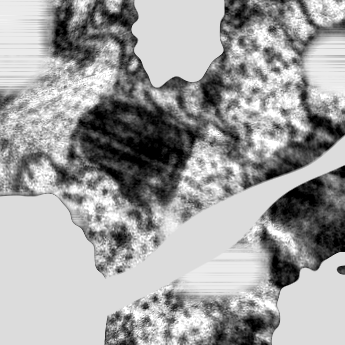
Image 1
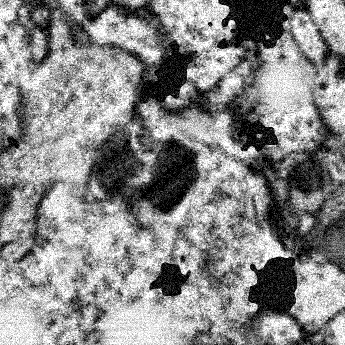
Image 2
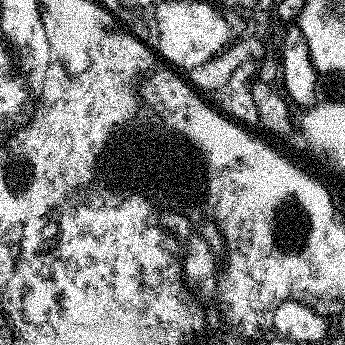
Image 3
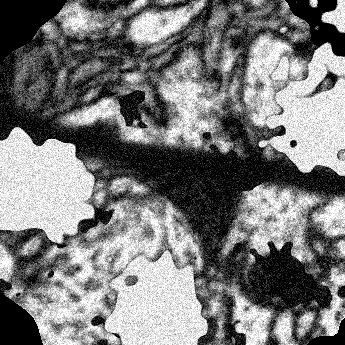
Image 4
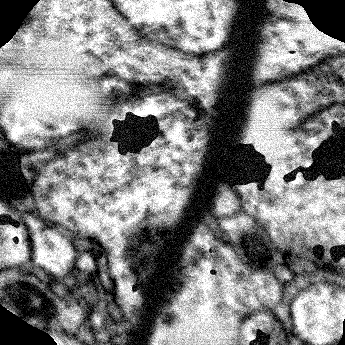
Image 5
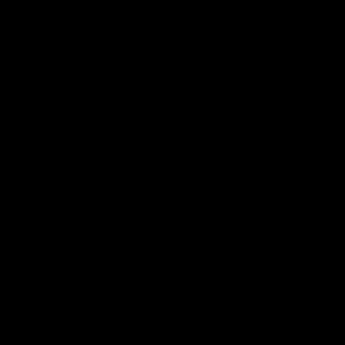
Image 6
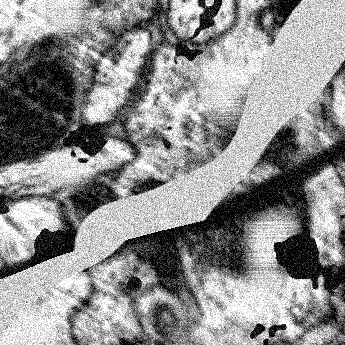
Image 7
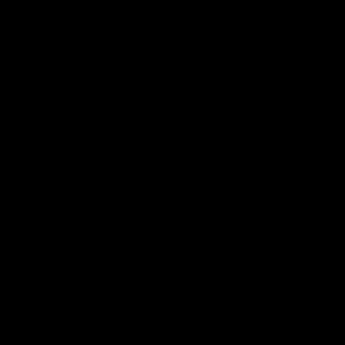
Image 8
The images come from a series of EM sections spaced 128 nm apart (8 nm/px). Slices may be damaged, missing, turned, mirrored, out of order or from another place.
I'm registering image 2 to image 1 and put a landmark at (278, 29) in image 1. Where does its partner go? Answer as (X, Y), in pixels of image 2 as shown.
(287, 43)

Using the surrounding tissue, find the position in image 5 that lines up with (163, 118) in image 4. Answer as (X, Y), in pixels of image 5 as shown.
(129, 207)

